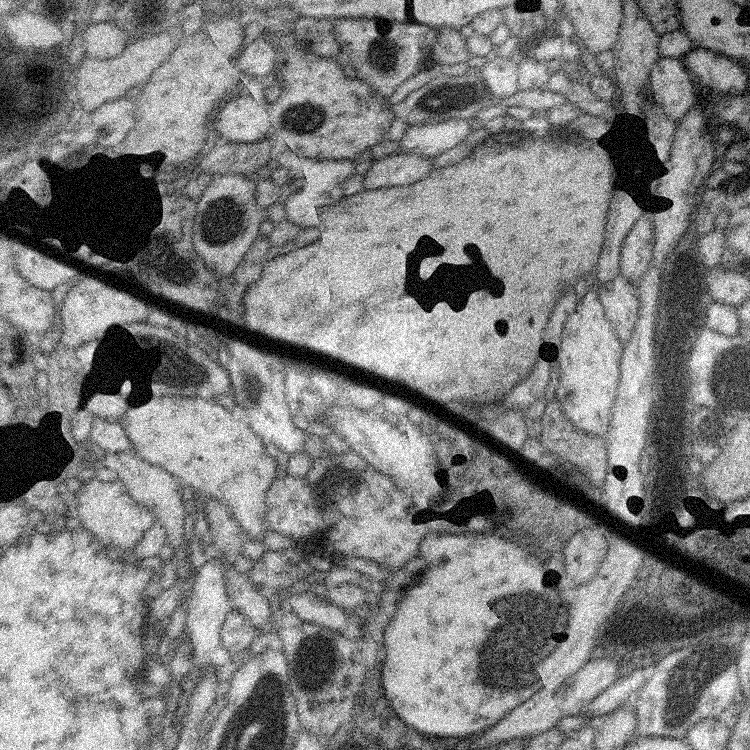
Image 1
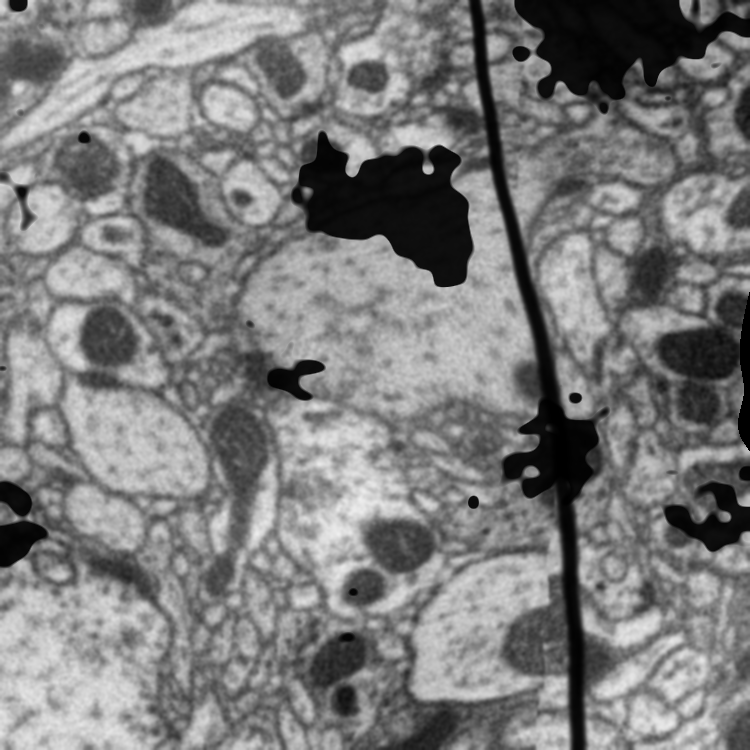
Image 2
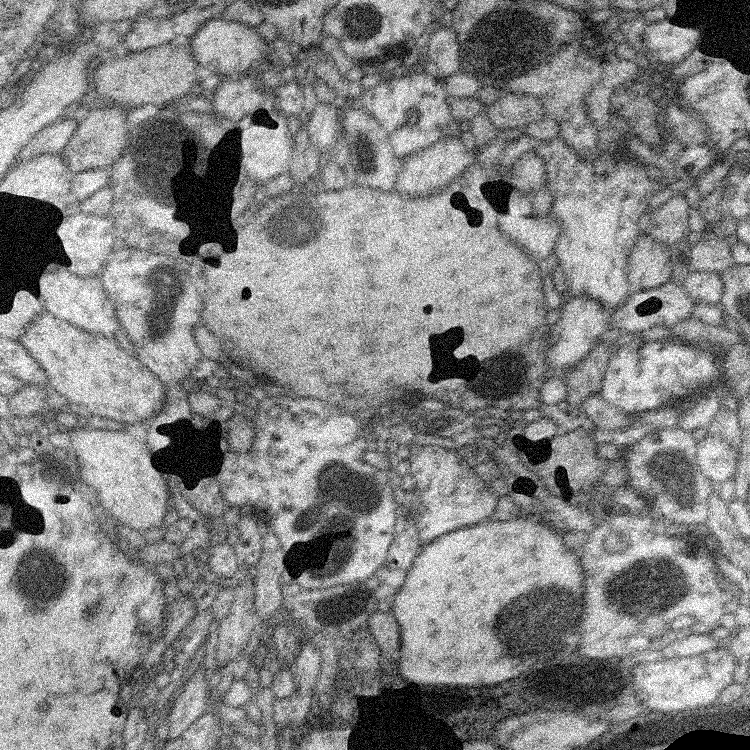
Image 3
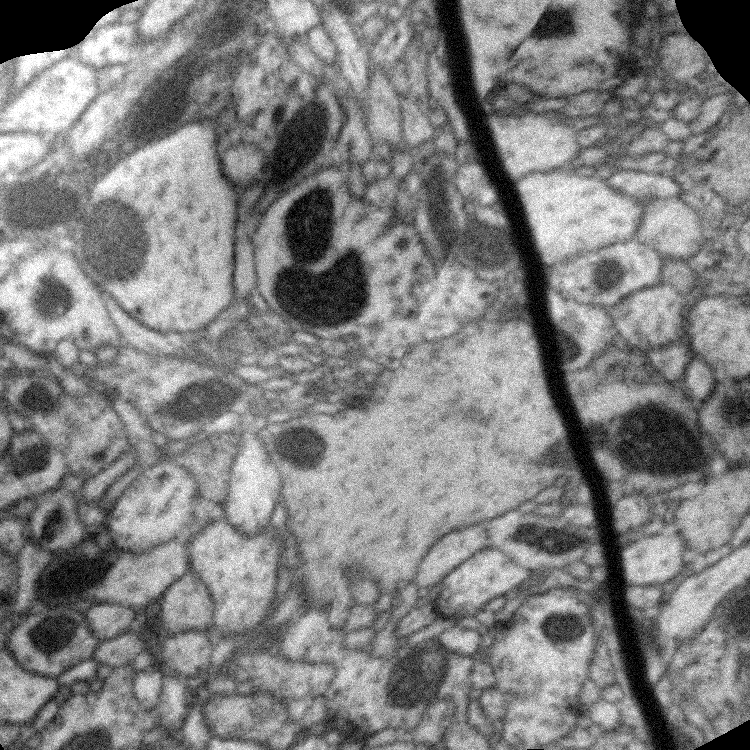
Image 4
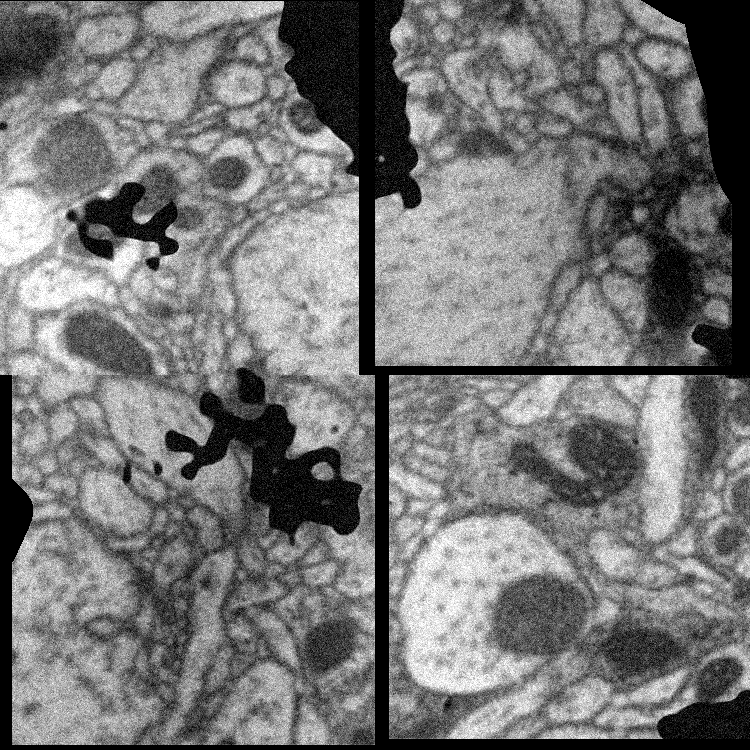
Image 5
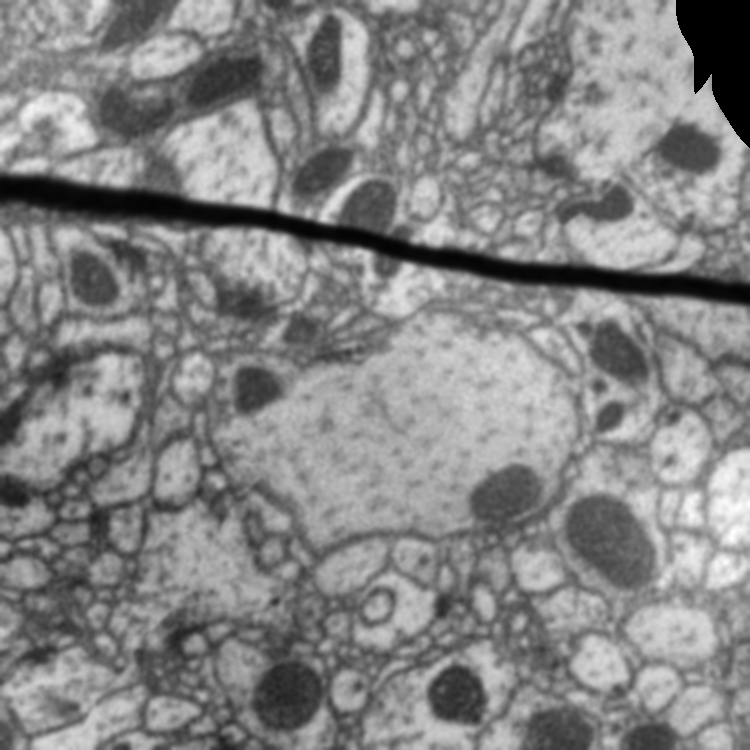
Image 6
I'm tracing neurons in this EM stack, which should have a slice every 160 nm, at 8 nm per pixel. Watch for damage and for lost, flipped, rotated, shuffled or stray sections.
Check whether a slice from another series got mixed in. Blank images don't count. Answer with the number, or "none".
none

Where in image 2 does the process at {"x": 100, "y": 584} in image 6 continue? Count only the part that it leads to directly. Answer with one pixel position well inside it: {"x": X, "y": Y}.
{"x": 625, "y": 234}

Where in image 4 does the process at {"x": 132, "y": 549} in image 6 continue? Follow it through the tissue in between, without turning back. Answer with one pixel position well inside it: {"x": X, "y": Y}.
{"x": 184, "y": 607}

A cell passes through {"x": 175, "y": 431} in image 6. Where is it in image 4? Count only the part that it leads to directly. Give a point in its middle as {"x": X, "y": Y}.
{"x": 206, "y": 460}

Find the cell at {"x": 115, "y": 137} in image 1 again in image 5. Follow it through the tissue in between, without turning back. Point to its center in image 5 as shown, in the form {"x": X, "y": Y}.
{"x": 115, "y": 79}

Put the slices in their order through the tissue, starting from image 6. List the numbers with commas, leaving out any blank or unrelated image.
6, 3, 4, 2, 5, 1

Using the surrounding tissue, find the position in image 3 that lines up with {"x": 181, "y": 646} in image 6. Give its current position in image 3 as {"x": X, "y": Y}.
{"x": 632, "y": 104}

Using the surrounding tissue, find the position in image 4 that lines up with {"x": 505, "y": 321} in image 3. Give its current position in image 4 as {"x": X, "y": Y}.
{"x": 326, "y": 494}

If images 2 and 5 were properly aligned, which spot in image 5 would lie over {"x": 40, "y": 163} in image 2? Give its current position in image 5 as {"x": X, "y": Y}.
{"x": 25, "y": 158}

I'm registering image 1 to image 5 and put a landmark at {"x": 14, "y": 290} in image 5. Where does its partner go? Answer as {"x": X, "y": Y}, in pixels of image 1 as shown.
{"x": 52, "y": 301}

